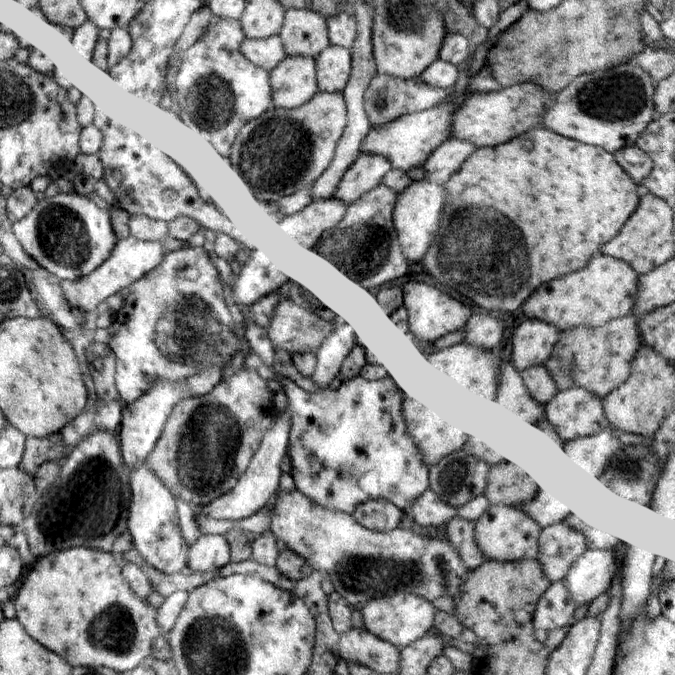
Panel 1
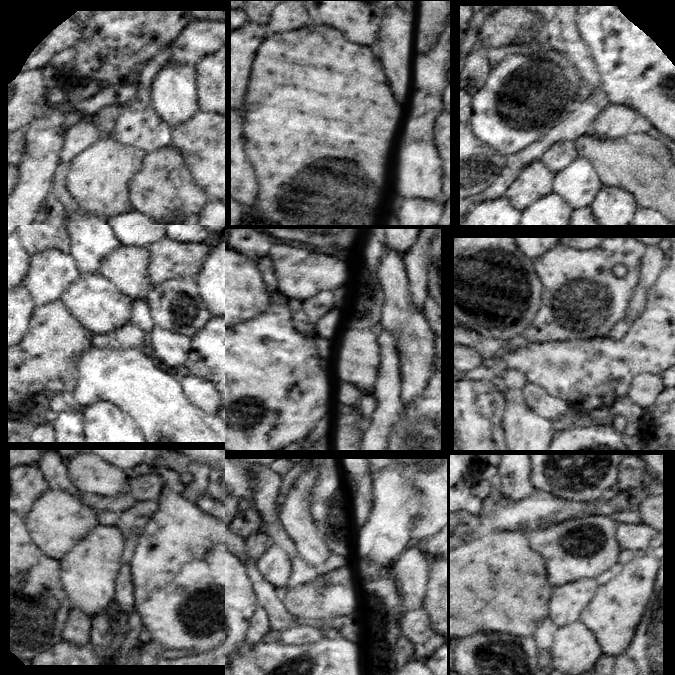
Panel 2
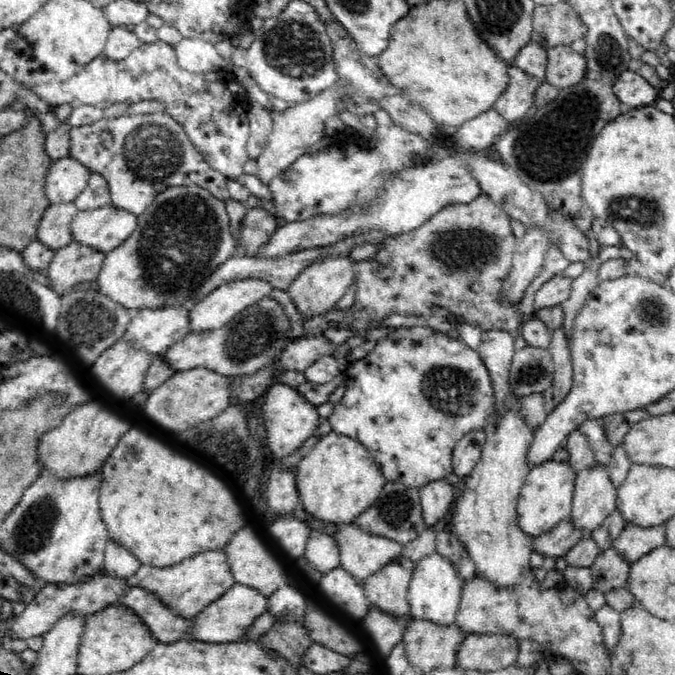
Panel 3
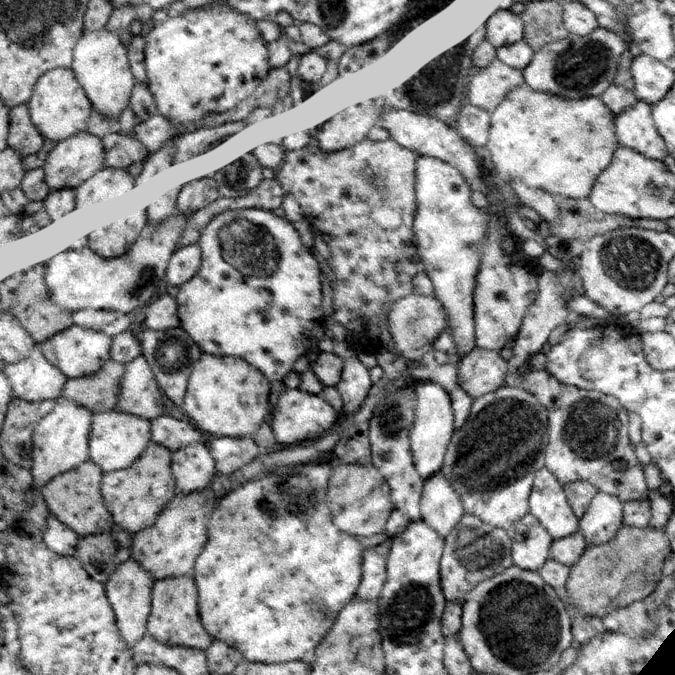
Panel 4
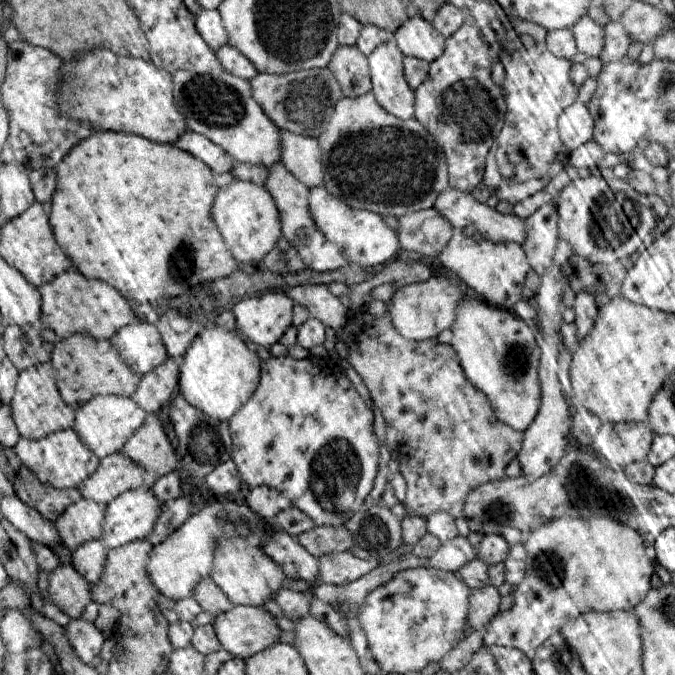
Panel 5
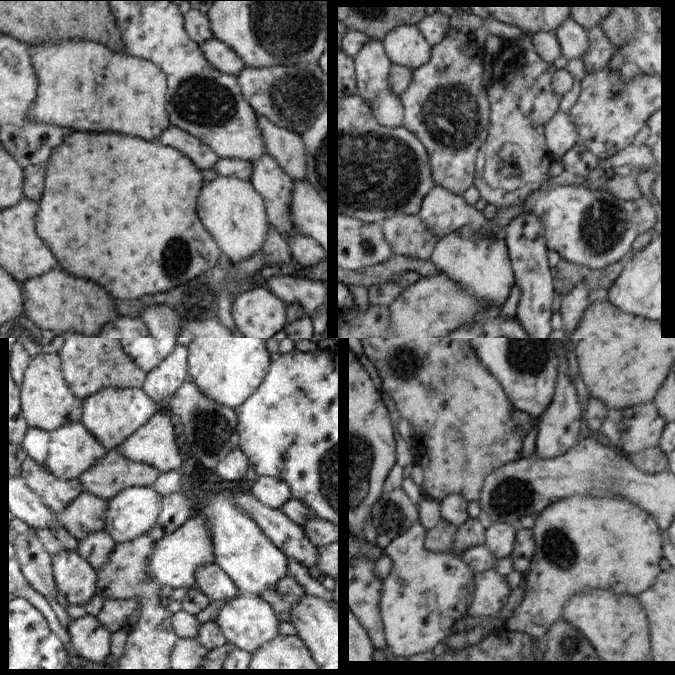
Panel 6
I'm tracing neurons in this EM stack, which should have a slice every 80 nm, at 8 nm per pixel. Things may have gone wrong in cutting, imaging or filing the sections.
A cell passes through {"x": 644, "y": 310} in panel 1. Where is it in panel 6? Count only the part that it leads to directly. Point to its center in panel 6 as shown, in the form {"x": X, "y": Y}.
{"x": 5, "y": 295}

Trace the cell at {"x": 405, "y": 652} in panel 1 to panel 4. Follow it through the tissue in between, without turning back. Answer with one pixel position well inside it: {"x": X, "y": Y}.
{"x": 59, "y": 204}

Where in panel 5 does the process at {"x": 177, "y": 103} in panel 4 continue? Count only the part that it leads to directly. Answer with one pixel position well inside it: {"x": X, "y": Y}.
{"x": 416, "y": 619}

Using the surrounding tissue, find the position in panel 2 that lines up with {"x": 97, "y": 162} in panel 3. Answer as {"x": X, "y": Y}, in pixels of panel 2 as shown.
{"x": 603, "y": 251}

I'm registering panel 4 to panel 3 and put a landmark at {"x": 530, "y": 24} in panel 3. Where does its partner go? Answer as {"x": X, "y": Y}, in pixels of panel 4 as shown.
{"x": 551, "y": 43}

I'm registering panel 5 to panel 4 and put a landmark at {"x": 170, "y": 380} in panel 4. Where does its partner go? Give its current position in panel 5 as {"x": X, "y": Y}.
{"x": 187, "y": 430}

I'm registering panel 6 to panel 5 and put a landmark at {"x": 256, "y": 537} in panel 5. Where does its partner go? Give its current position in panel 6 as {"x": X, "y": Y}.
{"x": 264, "y": 531}

